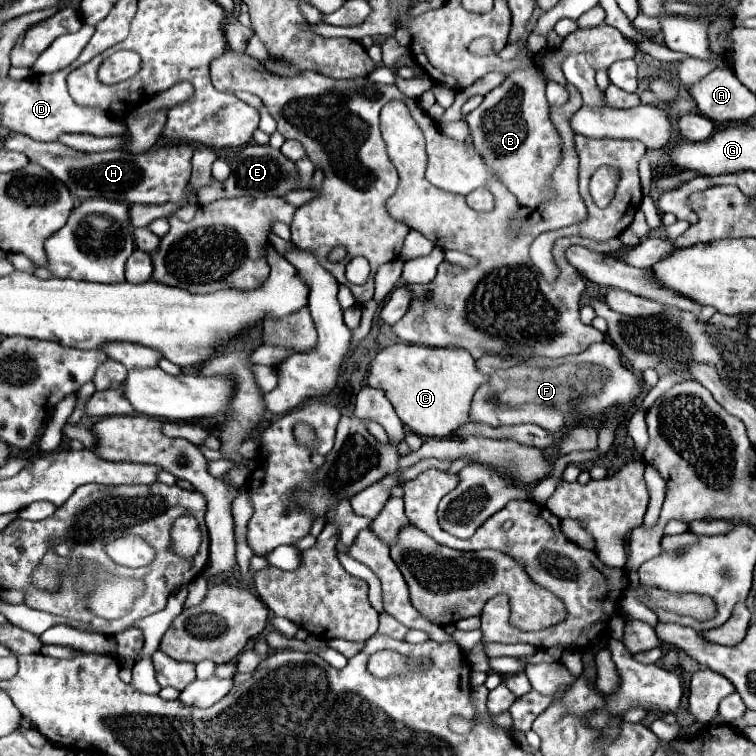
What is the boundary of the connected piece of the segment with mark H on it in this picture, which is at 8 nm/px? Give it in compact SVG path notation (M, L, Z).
M10 133L4 139L4 149L26 153L26 157L44 169L48 169L56 179L68 185L70 193L78 199L90 197L104 197L114 201L124 201L128 205L134 203L184 203L186 185L190 177L190 159L192 159L192 145L166 145L158 151L148 151L144 155L120 153L120 151L104 151L104 153L76 153L58 141L40 143L24 137L22 133Z

